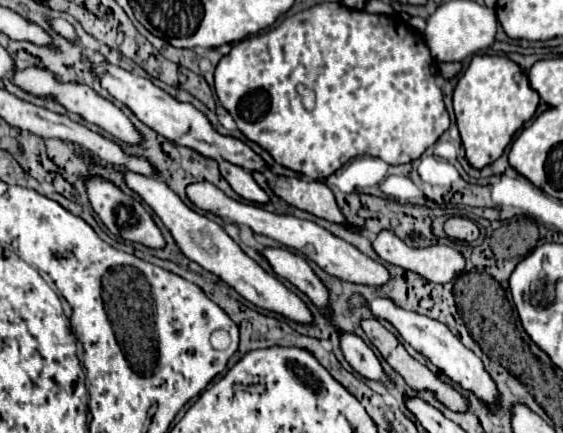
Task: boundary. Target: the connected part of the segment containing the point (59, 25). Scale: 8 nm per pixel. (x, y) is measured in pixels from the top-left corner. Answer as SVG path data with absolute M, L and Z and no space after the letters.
M54 18L54 20L50 20L50 24L52 24L52 28L58 32L58 34L62 34L62 36L66 36L68 40L76 40L76 34L74 34L74 28L64 20L64 18Z

